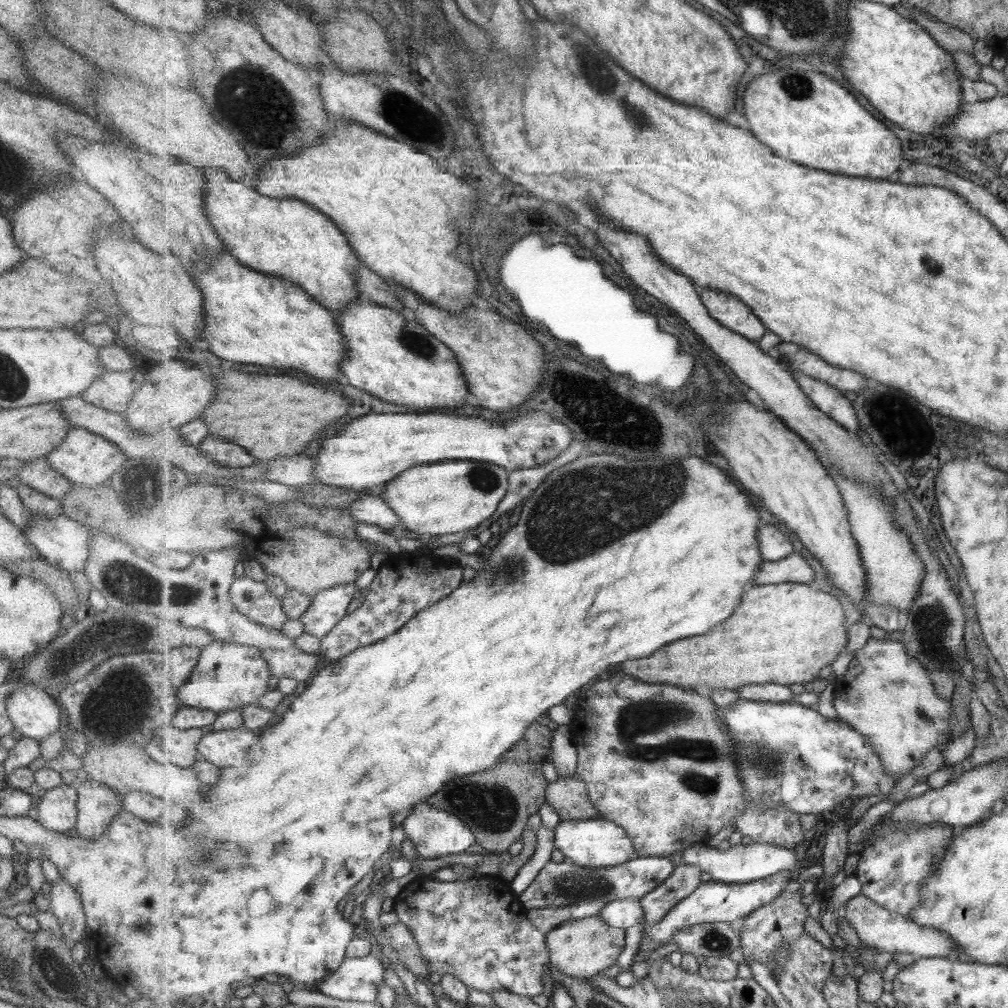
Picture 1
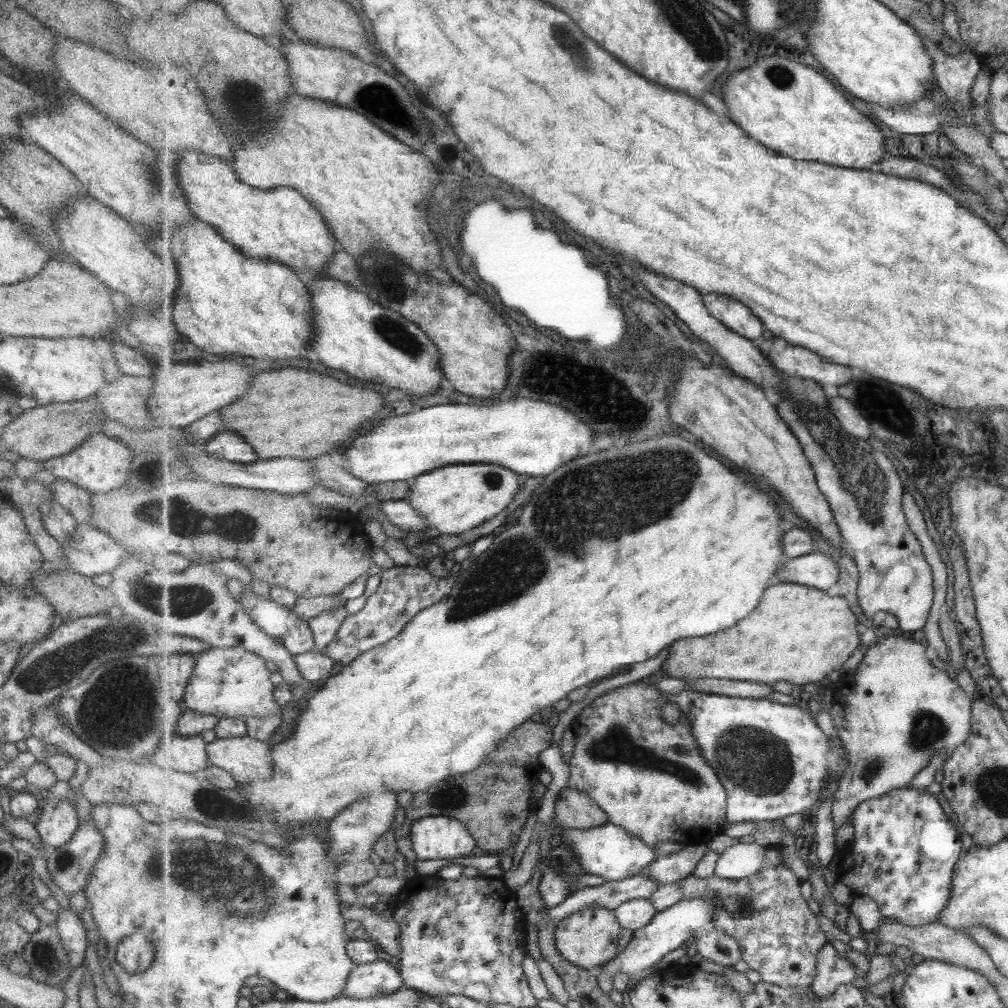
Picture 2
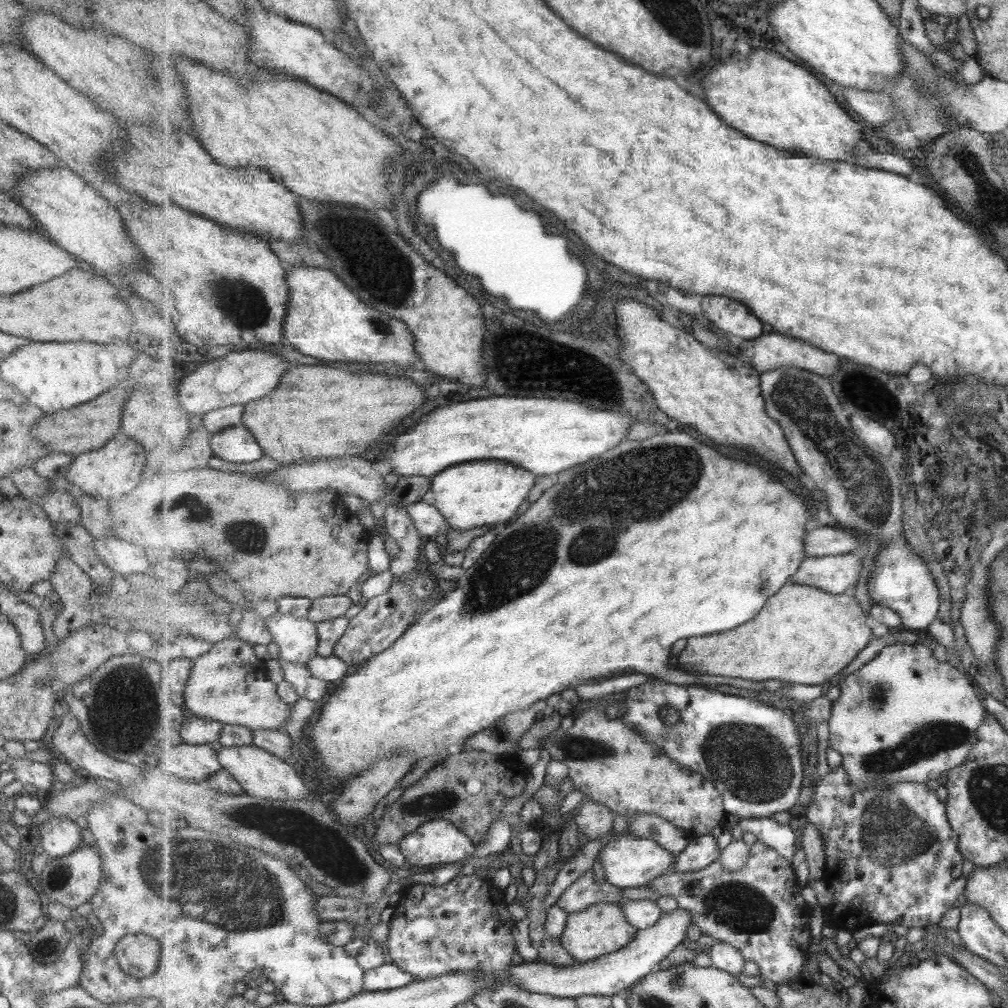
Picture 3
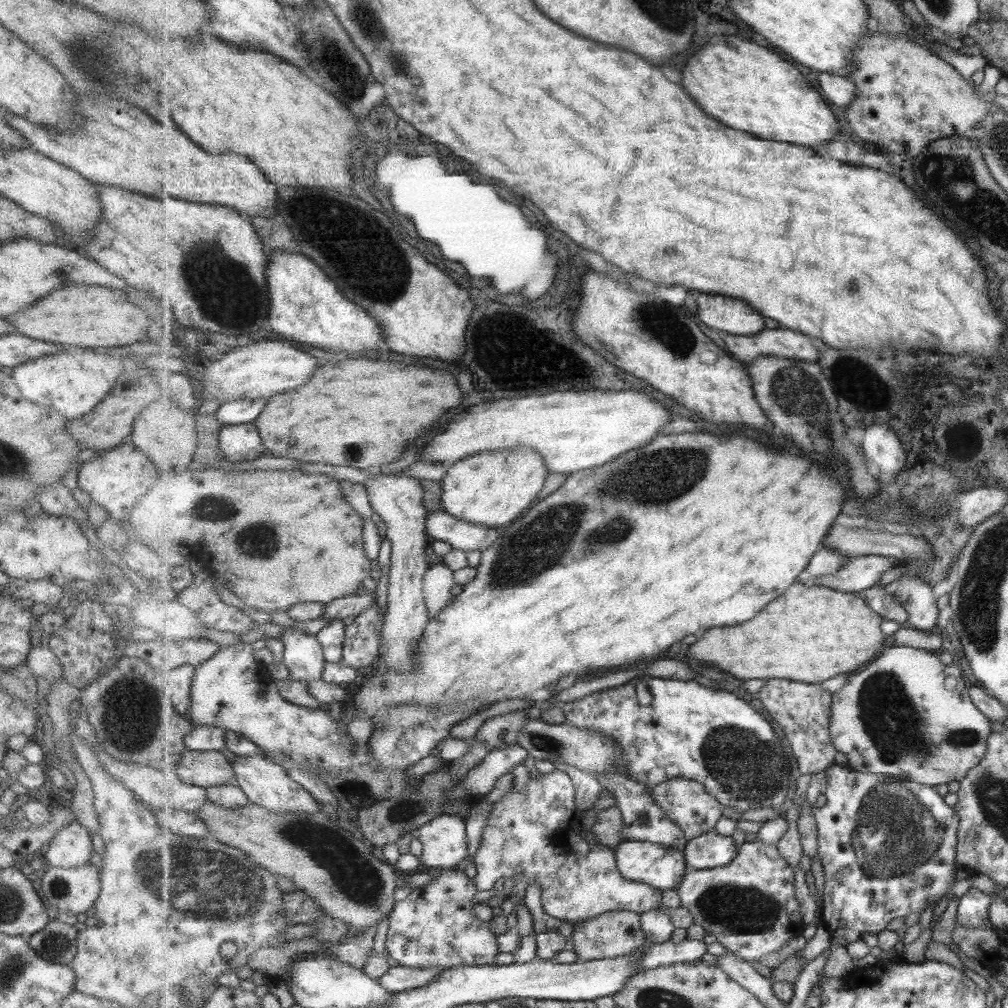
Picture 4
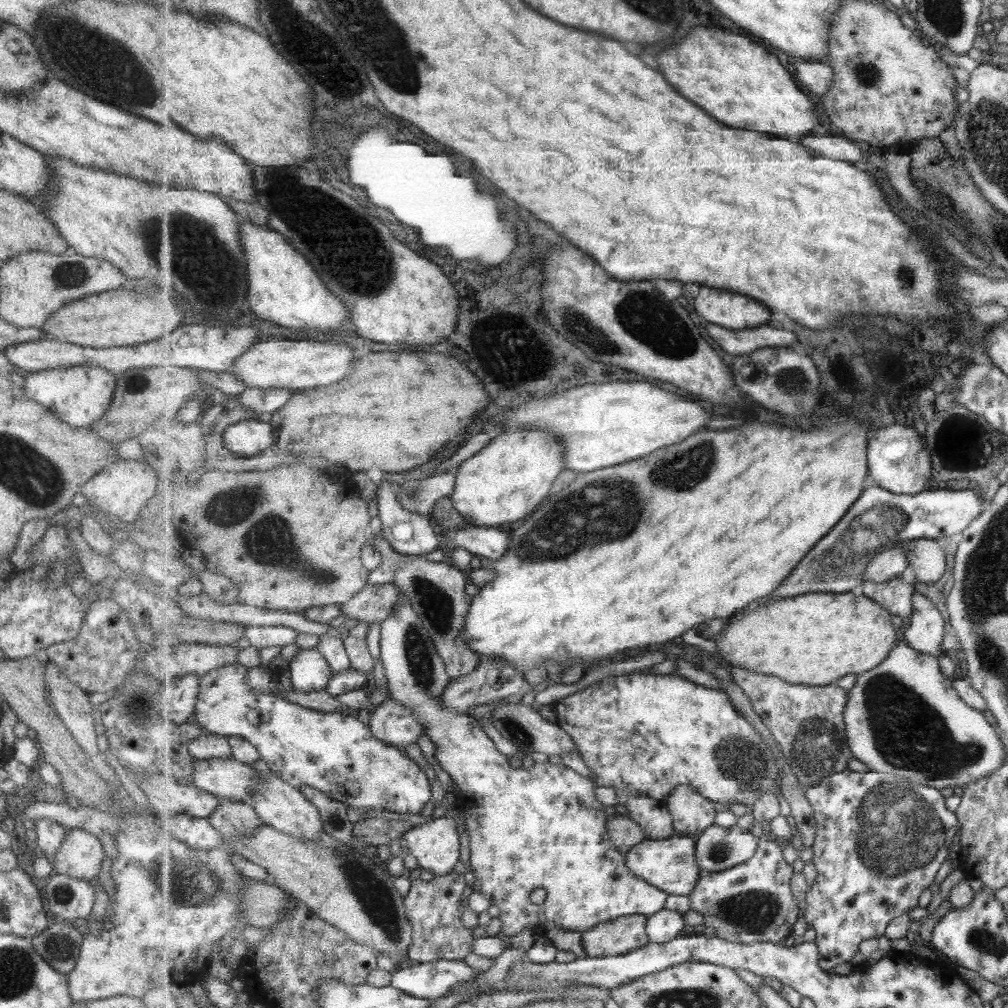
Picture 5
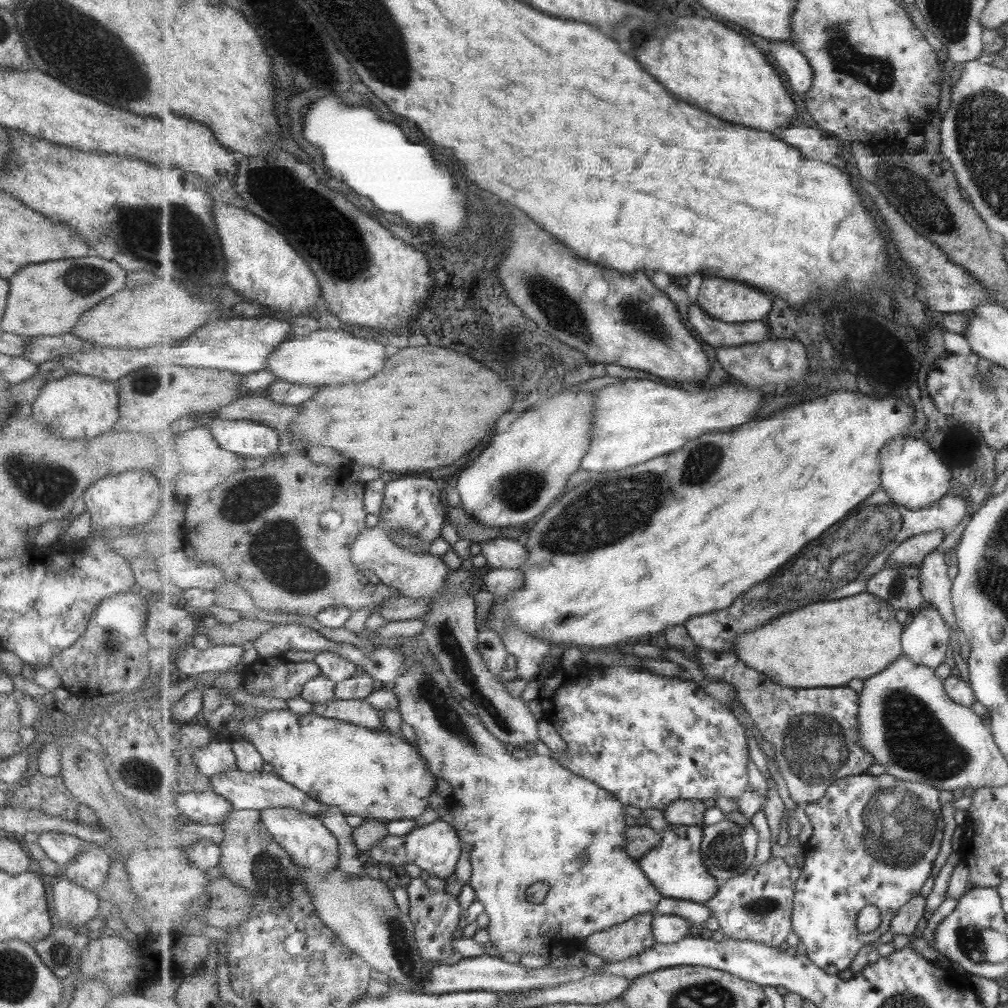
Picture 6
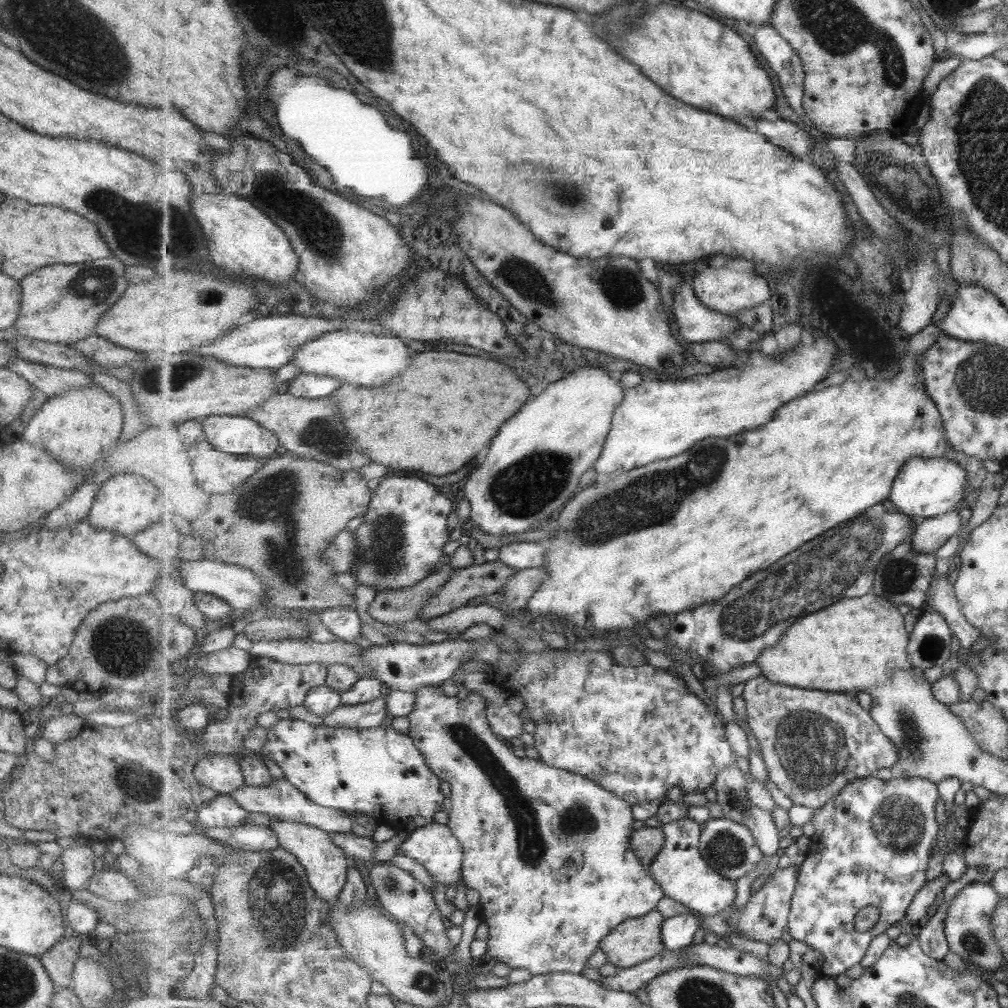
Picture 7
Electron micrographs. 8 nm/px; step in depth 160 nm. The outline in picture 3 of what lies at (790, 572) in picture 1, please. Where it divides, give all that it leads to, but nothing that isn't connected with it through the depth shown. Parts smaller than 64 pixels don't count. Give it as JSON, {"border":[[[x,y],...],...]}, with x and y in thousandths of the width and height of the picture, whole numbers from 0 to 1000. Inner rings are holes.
{"border":[[[832,550],[832,552],[804,553],[795,559],[794,566],[786,578],[802,580],[833,590],[843,588],[849,581],[855,564],[853,550]]]}

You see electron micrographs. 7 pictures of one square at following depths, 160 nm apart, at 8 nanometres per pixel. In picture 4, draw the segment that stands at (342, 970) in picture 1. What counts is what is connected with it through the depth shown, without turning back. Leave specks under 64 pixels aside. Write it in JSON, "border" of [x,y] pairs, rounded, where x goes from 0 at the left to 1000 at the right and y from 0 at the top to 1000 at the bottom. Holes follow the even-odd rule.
{"border":[[[398,957],[388,959],[375,970],[386,985],[398,985],[426,976],[441,960],[408,960]]]}

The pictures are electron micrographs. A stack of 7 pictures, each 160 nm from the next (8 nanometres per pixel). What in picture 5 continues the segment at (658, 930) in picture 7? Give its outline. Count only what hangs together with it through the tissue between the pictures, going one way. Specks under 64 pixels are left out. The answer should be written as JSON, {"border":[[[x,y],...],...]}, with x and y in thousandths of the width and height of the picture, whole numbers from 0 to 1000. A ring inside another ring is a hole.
{"border":[[[619,909],[593,917],[577,926],[580,944],[586,950],[610,949],[645,936],[643,909]]]}

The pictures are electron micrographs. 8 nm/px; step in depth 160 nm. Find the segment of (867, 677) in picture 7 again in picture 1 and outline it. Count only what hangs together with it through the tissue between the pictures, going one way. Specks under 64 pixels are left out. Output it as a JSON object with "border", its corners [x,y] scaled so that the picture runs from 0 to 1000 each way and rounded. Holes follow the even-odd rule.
{"border":[[[777,578],[762,580],[747,580],[745,585],[738,587],[734,595],[735,601],[727,606],[727,611],[713,619],[711,623],[703,625],[699,631],[674,635],[664,639],[664,643],[656,643],[646,653],[640,655],[624,655],[612,661],[611,667],[630,671],[644,679],[672,679],[676,683],[691,683],[701,681],[705,685],[721,683],[731,686],[742,679],[771,678],[795,679],[805,677],[813,672],[814,663],[822,661],[841,643],[842,628],[838,617],[838,607],[834,597],[823,587],[813,586],[801,578]]]}

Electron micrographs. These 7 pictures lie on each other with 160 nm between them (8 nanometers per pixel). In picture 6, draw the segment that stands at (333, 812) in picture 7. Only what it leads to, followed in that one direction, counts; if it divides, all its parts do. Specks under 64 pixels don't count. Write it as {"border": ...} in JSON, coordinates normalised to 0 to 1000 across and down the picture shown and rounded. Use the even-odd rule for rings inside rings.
{"border":[[[233,763],[232,765],[212,768],[208,770],[208,774],[211,785],[229,796],[235,804],[260,805],[264,802],[289,801],[309,807],[312,811],[315,811],[317,806],[321,805],[322,798],[312,794],[306,787],[300,786],[294,779],[287,778],[273,766],[243,766],[239,763]]]}

